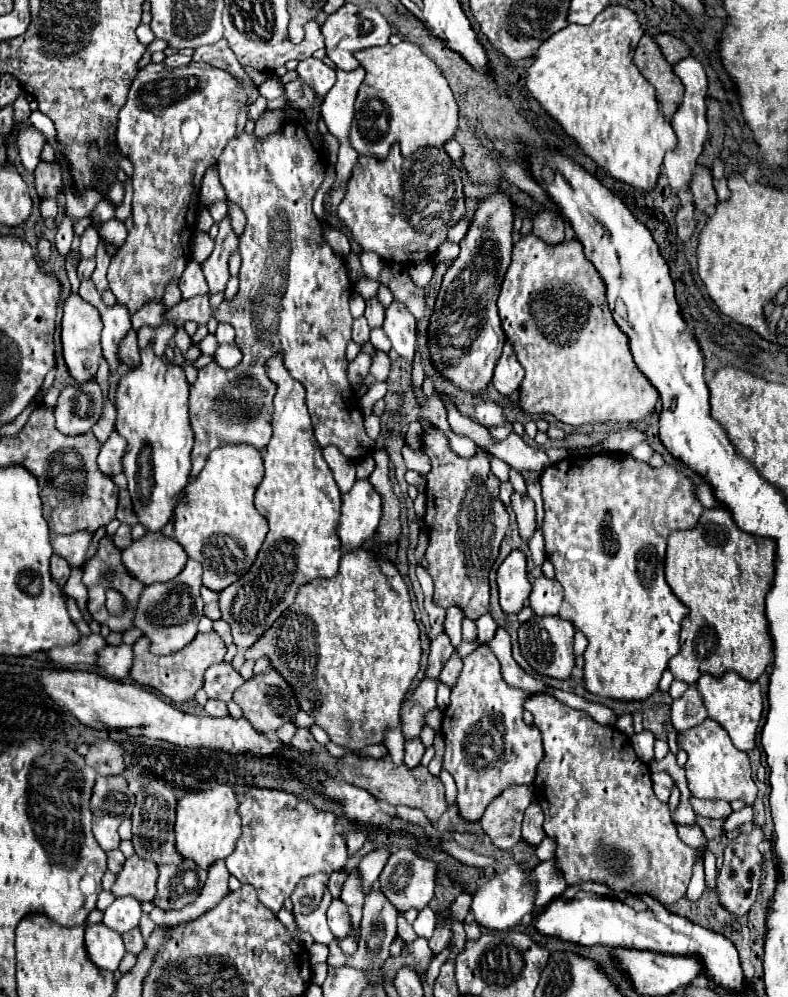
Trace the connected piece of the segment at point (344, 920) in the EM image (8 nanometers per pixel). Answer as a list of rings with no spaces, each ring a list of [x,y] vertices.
[[[335,899],[327,909],[327,923],[335,939],[347,937],[351,933],[351,917],[347,911],[347,905],[339,899]]]

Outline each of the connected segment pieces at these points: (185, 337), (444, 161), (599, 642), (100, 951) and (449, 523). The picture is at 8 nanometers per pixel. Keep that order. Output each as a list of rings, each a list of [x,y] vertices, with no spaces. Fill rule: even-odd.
[[[183,327],[177,331],[174,341],[180,352],[183,354],[191,347],[191,336],[188,335]]]
[[[393,145],[387,159],[383,161],[359,157],[337,213],[341,221],[351,229],[353,239],[363,249],[377,253],[381,259],[397,261],[401,265],[425,261],[447,239],[449,227],[453,227],[465,215],[461,171],[451,163],[449,155],[443,149],[433,149],[433,157],[401,157],[399,147]]]
[[[605,453],[605,455],[591,455],[591,457],[567,457],[551,467],[547,467],[541,475],[539,475],[539,483],[541,483],[541,491],[543,491],[543,507],[545,507],[545,519],[543,519],[543,539],[545,539],[545,555],[547,559],[553,563],[555,567],[555,577],[561,583],[565,595],[563,595],[563,603],[559,609],[559,617],[567,619],[575,625],[575,629],[579,629],[589,645],[583,653],[585,657],[585,689],[593,695],[605,697],[605,699],[615,699],[615,701],[645,701],[649,695],[653,695],[659,687],[661,681],[661,673],[667,669],[667,663],[673,655],[677,655],[679,649],[679,627],[683,617],[687,615],[687,607],[673,595],[673,591],[669,589],[667,581],[665,581],[665,547],[667,547],[667,535],[673,529],[691,529],[701,511],[703,505],[697,501],[695,491],[693,491],[693,483],[675,467],[663,465],[659,469],[649,467],[647,463],[635,461],[629,455],[621,455],[621,453]]]
[[[103,923],[85,927],[85,951],[93,959],[93,965],[105,971],[117,971],[119,961],[125,955],[123,937],[113,933]]]
[[[429,427],[423,435],[423,451],[431,457],[431,473],[427,475],[427,511],[425,511],[425,525],[429,527],[429,547],[427,547],[427,561],[429,561],[429,575],[435,581],[435,605],[447,609],[457,605],[467,619],[479,619],[489,611],[489,571],[497,559],[499,545],[505,537],[509,517],[505,505],[499,501],[499,479],[489,469],[489,453],[479,449],[475,457],[463,459],[457,457],[447,443],[447,437],[437,427]]]

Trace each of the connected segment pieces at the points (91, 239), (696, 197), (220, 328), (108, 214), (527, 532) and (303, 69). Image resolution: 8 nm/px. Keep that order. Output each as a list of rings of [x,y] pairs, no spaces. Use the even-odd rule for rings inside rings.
[[[89,227],[89,229],[81,235],[81,255],[83,255],[85,259],[95,257],[97,245],[99,245],[99,235],[97,235],[97,229],[95,229],[95,227]]]
[[[697,165],[689,189],[693,193],[693,205],[697,211],[705,211],[707,207],[717,205],[717,193],[715,193],[713,177],[711,177],[709,169]]]
[[[219,323],[217,325],[217,333],[215,333],[219,343],[235,343],[235,329],[229,323]]]
[[[99,201],[91,217],[93,217],[93,223],[99,225],[99,223],[105,223],[105,221],[113,219],[113,215],[115,215],[115,205],[111,205],[109,201]]]
[[[513,493],[511,495],[511,507],[517,515],[517,525],[519,525],[521,539],[523,539],[523,543],[529,543],[529,539],[535,533],[535,503],[527,495]]]
[[[309,57],[299,61],[297,65],[297,73],[299,77],[317,93],[317,99],[321,101],[329,89],[335,85],[335,69],[331,69],[329,65],[325,65],[323,61]]]

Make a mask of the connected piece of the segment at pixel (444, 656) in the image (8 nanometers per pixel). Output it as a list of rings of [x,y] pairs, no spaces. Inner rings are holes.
[[[445,633],[437,635],[431,641],[431,651],[429,651],[429,661],[427,661],[427,671],[425,677],[427,679],[437,679],[437,675],[443,669],[443,663],[451,657],[451,653],[455,651],[455,647],[449,643],[449,637]]]

